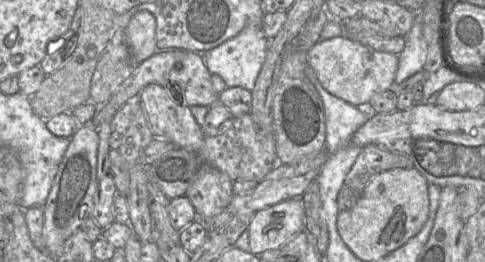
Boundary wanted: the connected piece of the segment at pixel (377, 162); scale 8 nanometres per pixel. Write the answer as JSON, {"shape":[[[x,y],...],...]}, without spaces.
{"shape":[[[377,145],[362,147],[338,192],[339,211],[351,209],[361,197],[367,183],[376,174],[395,168],[410,167],[413,167],[412,161],[404,154]]]}

